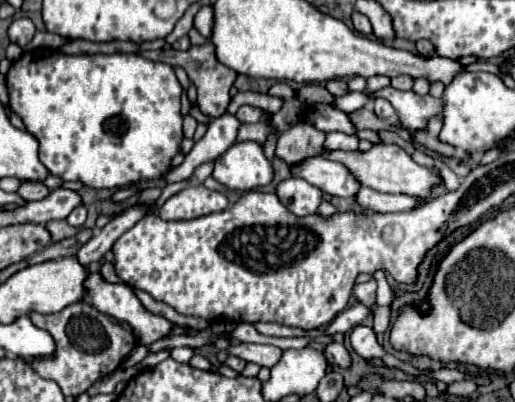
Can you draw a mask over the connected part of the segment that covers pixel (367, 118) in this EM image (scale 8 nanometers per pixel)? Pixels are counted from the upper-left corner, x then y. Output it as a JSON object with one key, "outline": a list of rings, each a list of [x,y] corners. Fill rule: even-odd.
{"outline":[[[371,106],[355,110],[355,114],[349,114],[349,118],[351,118],[351,122],[353,122],[355,130],[371,128],[371,130],[379,132],[379,130],[385,130],[385,128],[389,128],[389,124],[387,124],[385,120],[381,120],[381,118],[377,118],[377,116],[375,116],[375,112],[371,110]]]}

